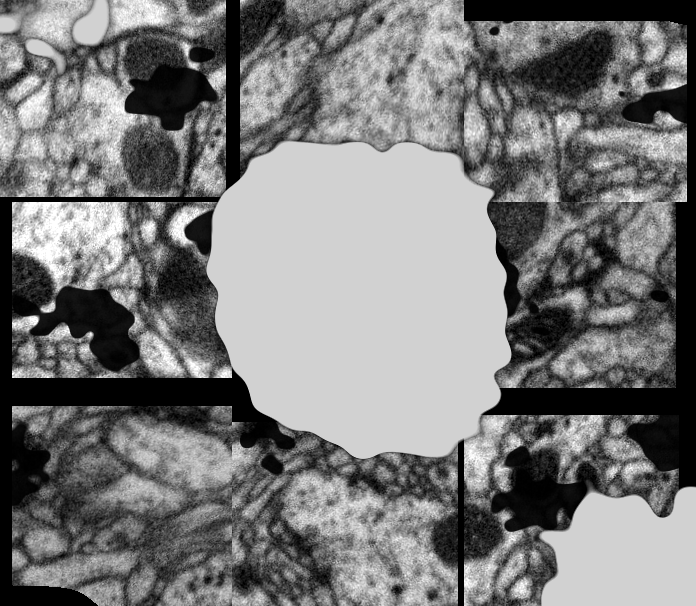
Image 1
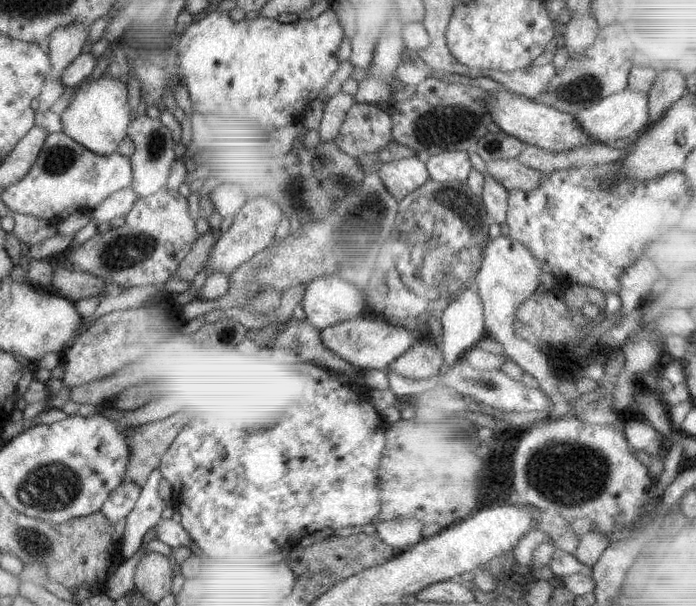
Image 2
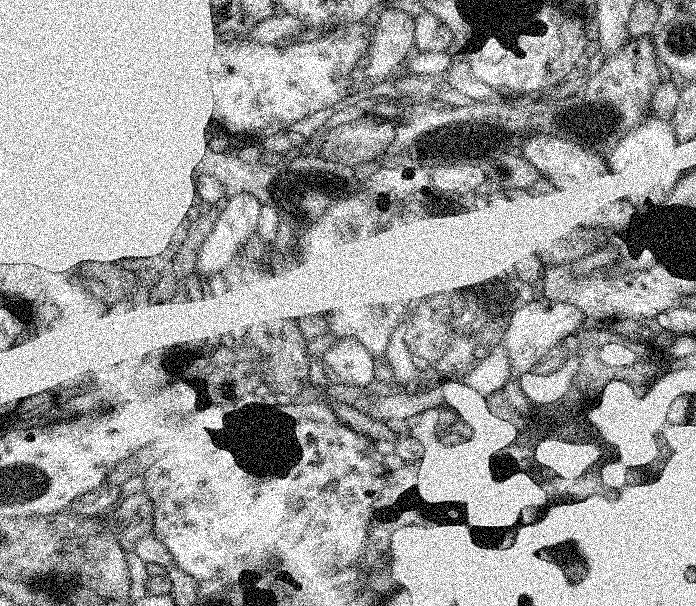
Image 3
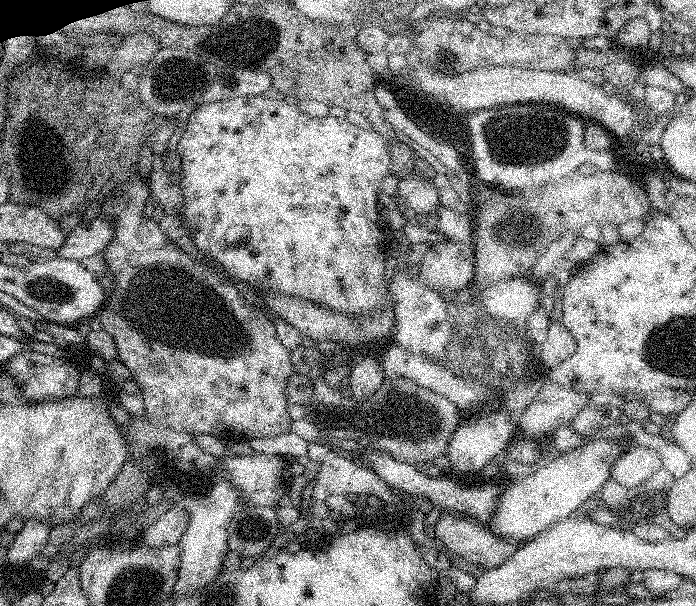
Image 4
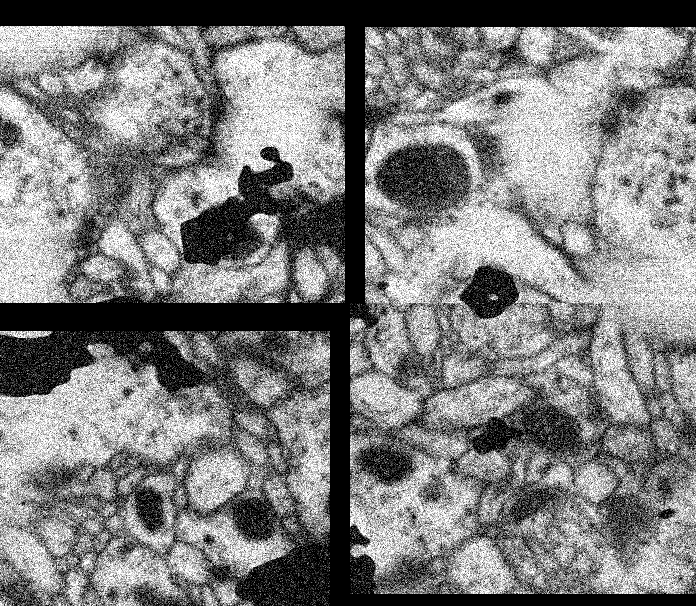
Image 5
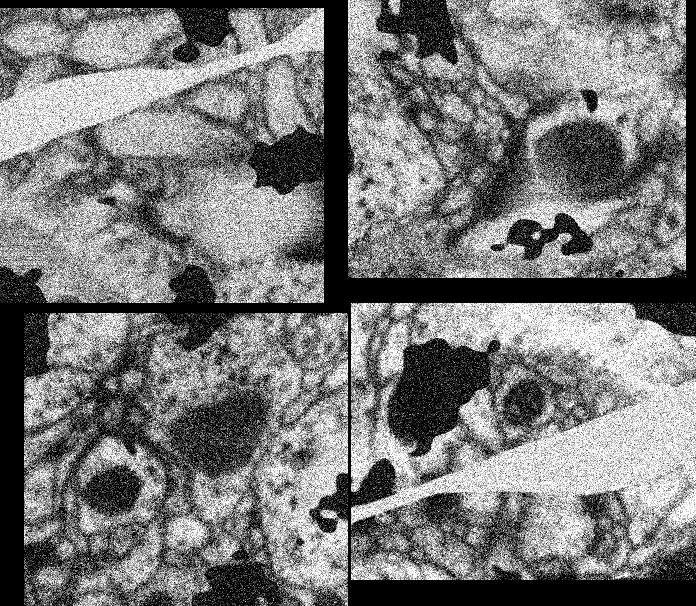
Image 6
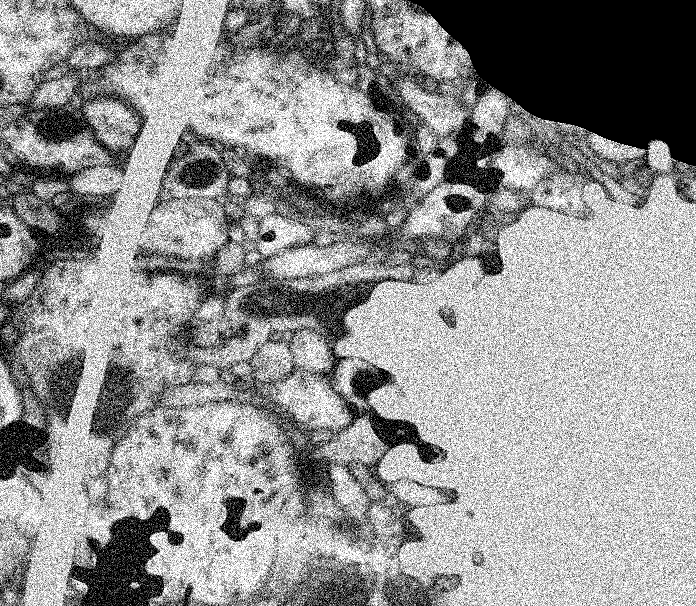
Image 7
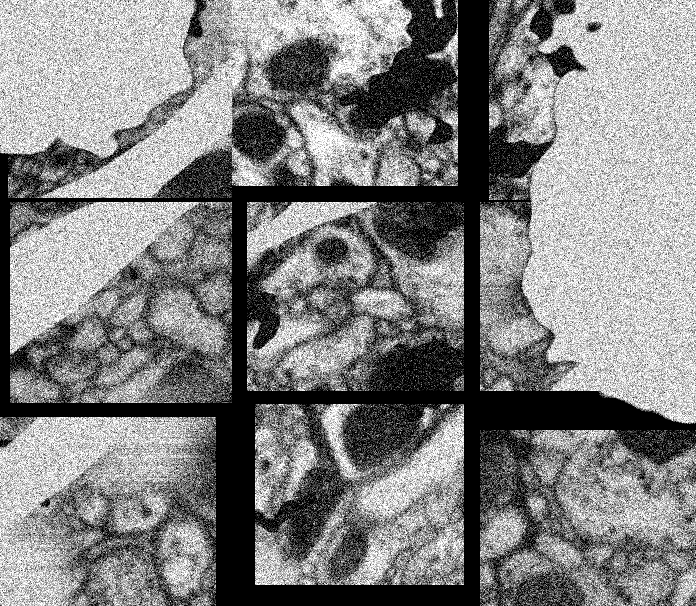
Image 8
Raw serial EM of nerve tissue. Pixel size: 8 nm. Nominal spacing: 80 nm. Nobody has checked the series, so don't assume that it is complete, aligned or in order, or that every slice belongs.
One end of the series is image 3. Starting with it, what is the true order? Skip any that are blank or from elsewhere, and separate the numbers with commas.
3, 2, 5, 7, 6, 4, 8, 1

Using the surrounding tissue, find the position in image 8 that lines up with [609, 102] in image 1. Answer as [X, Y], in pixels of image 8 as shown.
[367, 352]

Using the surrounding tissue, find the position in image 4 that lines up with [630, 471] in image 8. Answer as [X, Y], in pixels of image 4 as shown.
[645, 313]

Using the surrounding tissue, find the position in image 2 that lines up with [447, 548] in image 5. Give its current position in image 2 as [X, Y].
[533, 259]

